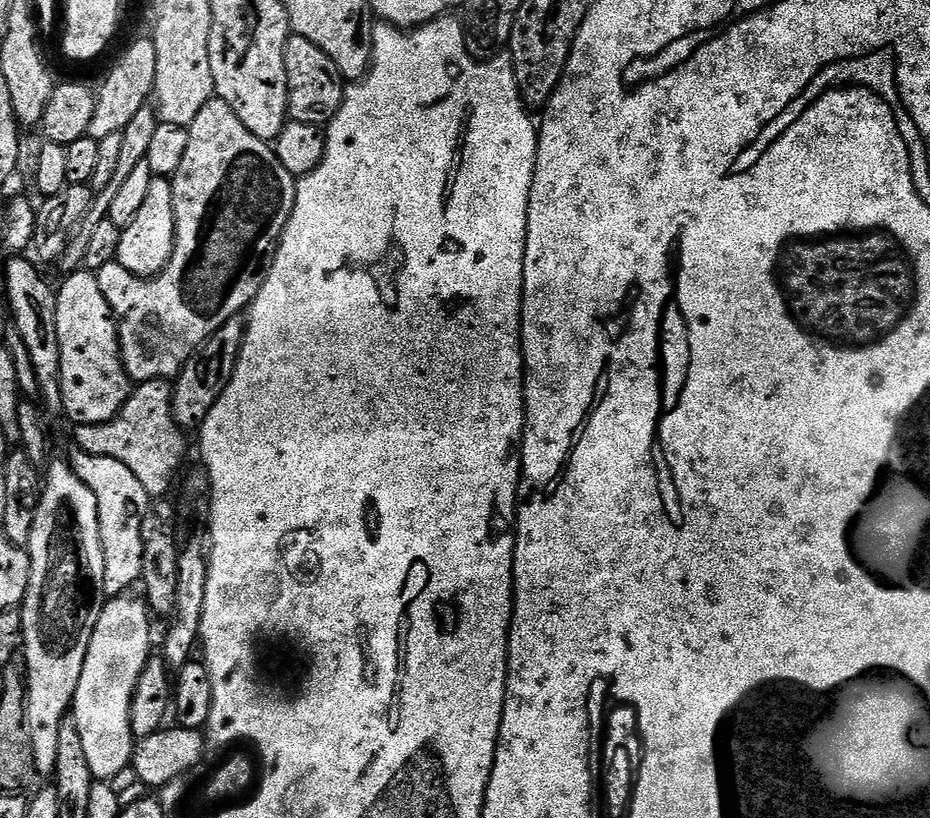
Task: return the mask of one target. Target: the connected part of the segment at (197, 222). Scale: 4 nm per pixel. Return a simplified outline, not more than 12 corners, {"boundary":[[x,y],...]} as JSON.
{"boundary":[[225,100],[187,125],[174,243],[95,273],[129,381],[255,300],[297,181]]}

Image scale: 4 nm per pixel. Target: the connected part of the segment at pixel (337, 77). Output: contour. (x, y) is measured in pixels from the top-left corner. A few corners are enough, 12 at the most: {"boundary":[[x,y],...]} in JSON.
{"boundary":[[314,42],[284,47],[288,114],[327,126],[345,81]]}

